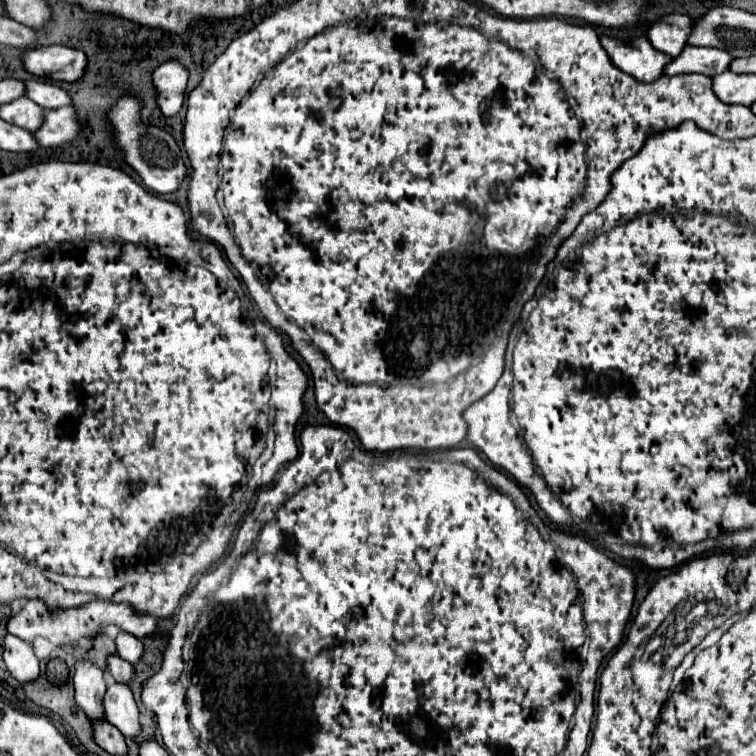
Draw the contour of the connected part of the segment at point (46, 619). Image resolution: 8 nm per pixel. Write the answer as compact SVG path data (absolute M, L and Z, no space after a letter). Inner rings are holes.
M27 600L25 606L21 608L21 612L17 612L9 618L7 630L9 630L9 634L13 634L25 642L33 642L37 636L43 636L49 642L53 642L55 646L65 646L65 644L73 644L73 642L79 644L85 638L87 640L95 638L99 628L105 624L115 624L121 630L129 630L129 634L133 634L137 638L145 638L147 634L155 632L157 622L155 622L155 616L141 614L131 604L95 600L95 602L87 602L83 606L69 608L69 610L49 610L49 606L41 600Z

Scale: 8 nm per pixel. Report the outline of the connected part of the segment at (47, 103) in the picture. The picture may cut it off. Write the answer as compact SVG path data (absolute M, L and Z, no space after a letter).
M25 80L25 96L29 100L33 100L35 104L39 104L43 110L53 110L57 106L71 104L69 94L63 88L51 84L51 82Z

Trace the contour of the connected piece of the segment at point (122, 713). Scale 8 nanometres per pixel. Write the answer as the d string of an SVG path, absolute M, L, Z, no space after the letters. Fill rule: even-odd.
M109 680L107 692L103 698L103 710L105 710L105 718L113 726L117 726L125 738L133 738L139 734L141 730L139 710L131 694L131 688L127 684Z

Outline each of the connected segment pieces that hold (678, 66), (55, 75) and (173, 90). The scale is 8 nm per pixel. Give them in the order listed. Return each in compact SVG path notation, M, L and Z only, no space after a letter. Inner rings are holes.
M687 44L685 50L665 66L663 72L669 76L691 74L691 72L713 76L713 74L721 74L723 70L727 70L731 60L733 60L733 56L725 54L725 50L697 48L697 46Z
M39 46L21 54L23 70L33 76L45 76L51 80L79 80L87 56L81 50L67 46Z
M167 60L153 72L157 102L163 116L175 116L181 110L187 80L189 80L189 70L177 60Z

